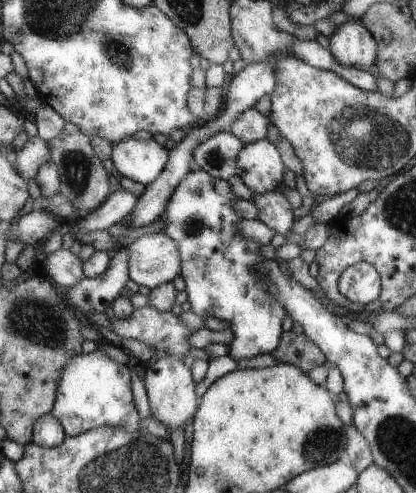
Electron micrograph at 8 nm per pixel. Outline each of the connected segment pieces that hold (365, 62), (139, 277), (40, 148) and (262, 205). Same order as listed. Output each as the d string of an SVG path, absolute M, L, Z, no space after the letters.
M358 17L338 25L329 38L330 52L336 63L346 68L364 69L377 64L379 46L373 33L362 24Z
M166 232L147 233L126 246L130 252L130 280L152 290L170 284L181 275L180 246Z
M38 136L28 137L22 150L17 153L15 166L20 176L28 181L30 178L35 178L43 164L51 161L51 156L52 152L48 148L48 142Z
M264 192L252 196L254 206L258 208L258 220L275 232L288 233L294 224L293 206L287 195L280 192Z

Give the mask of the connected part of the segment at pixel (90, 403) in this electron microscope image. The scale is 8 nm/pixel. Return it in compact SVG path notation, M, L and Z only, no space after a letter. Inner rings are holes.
M100 347L90 354L78 354L66 364L61 384L57 391L56 404L52 416L60 421L67 436L74 437L93 431L101 426L114 426L124 430L138 430L140 416L134 406L130 390L130 370L124 364L116 364L108 358Z

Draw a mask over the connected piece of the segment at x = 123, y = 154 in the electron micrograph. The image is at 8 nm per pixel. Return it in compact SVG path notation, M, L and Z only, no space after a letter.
M126 138L113 144L111 160L122 176L148 186L168 166L168 152L153 138L146 141Z

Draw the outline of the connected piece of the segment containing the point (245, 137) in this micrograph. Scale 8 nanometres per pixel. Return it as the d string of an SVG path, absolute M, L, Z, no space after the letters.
M247 108L232 122L230 132L243 143L252 144L257 140L266 140L270 121L256 108Z

